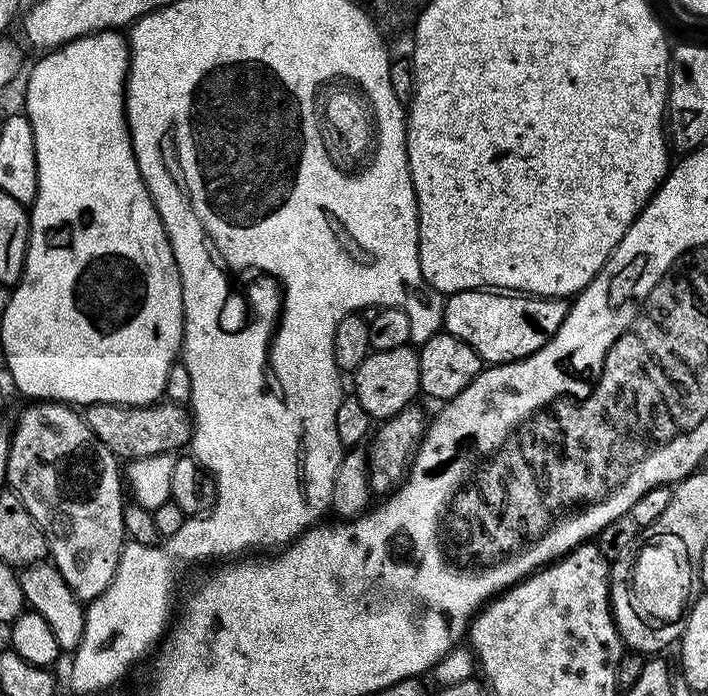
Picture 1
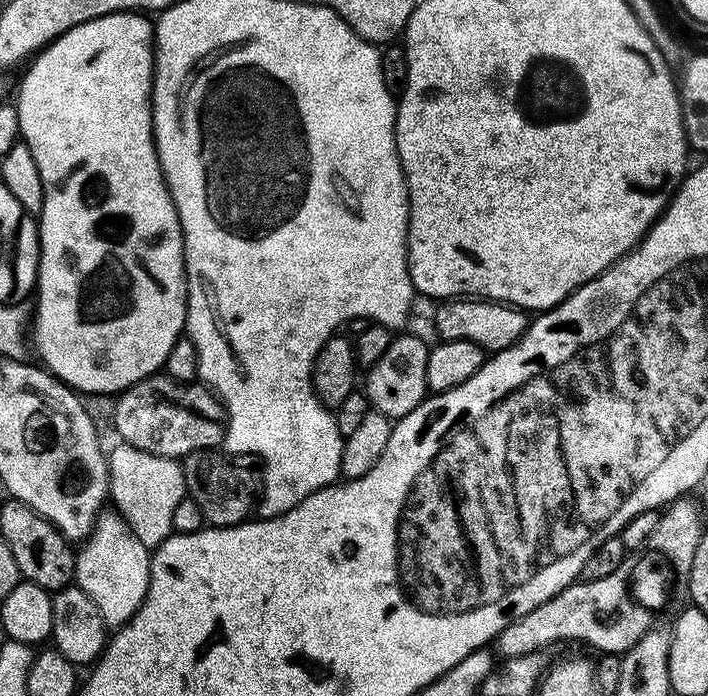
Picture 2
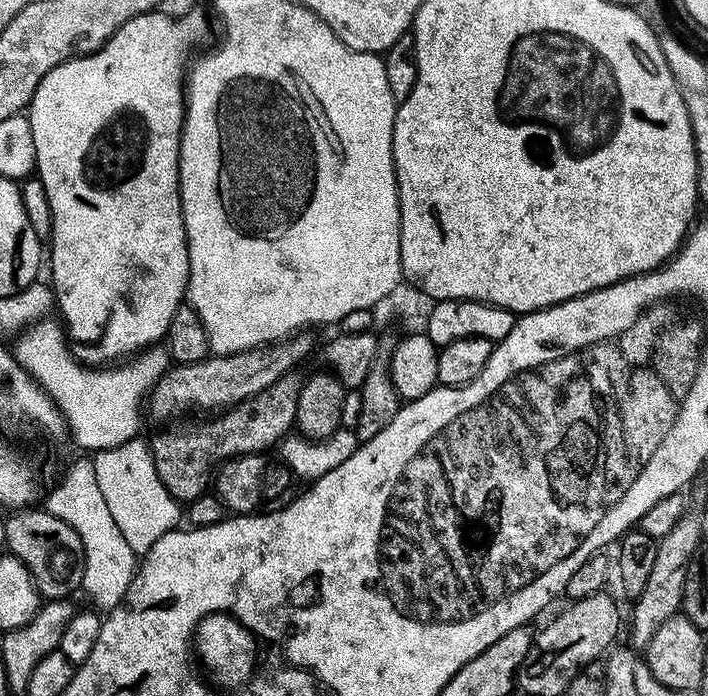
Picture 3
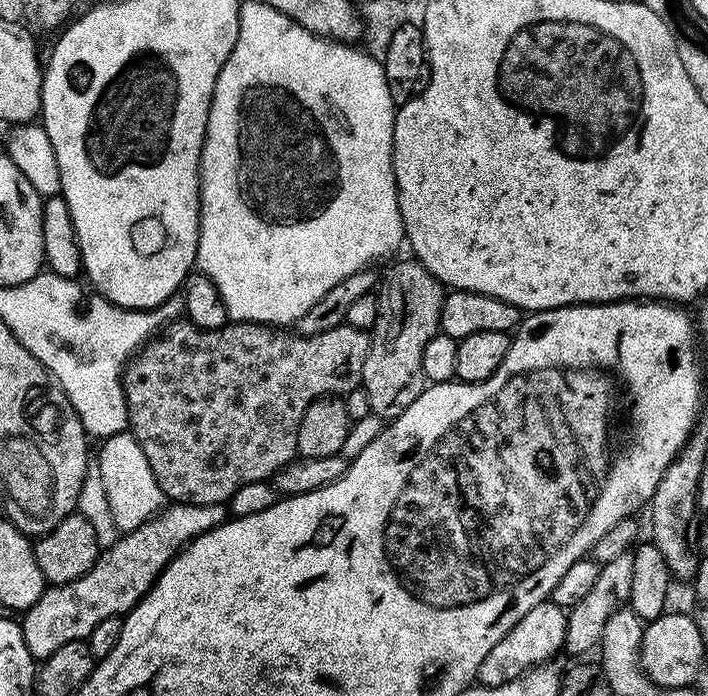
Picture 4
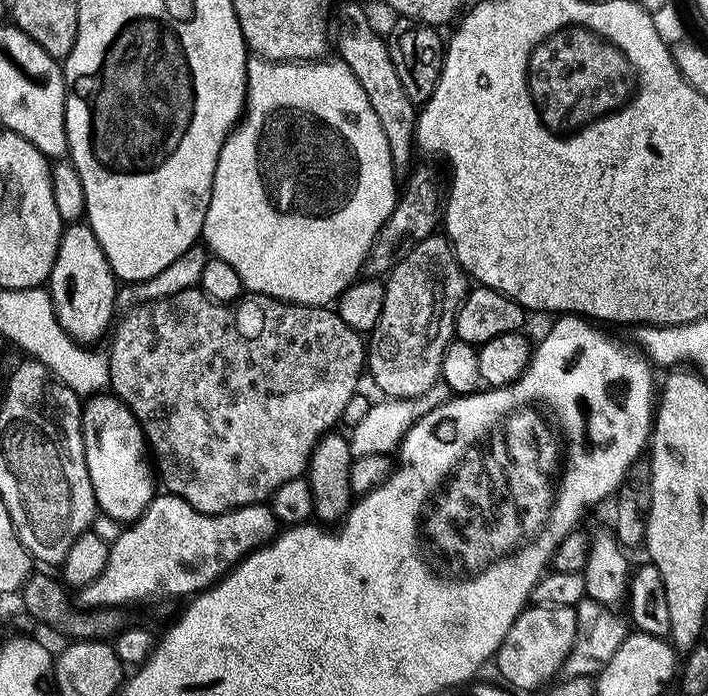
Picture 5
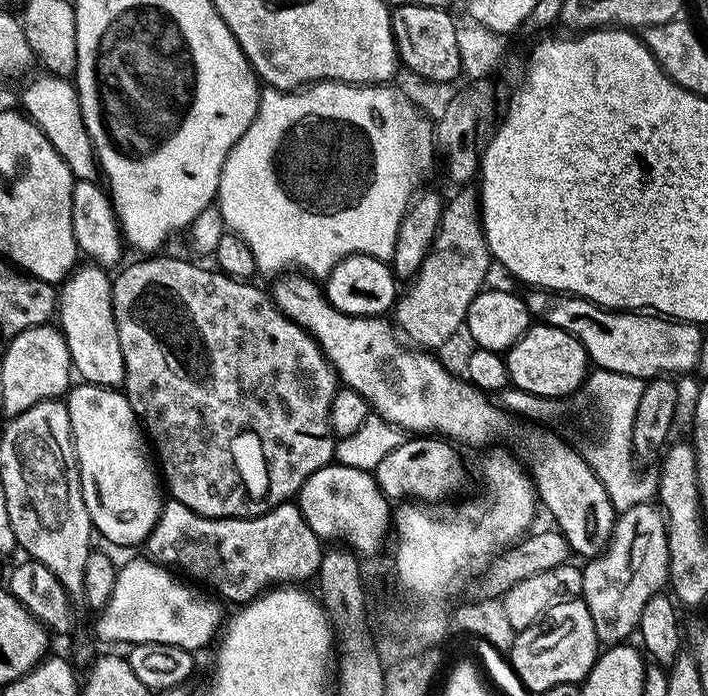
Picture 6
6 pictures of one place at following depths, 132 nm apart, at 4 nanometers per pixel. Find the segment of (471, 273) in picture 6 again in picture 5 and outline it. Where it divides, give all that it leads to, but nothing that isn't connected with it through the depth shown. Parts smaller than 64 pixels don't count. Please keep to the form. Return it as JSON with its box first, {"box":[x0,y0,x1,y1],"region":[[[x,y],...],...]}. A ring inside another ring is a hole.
{"box":[366,234,470,400],"region":[[[433,234],[428,236],[424,241],[419,241],[416,246],[409,253],[404,254],[401,259],[393,266],[392,271],[386,276],[383,281],[384,285],[384,301],[382,302],[382,314],[378,318],[378,322],[366,340],[366,372],[372,380],[376,383],[376,388],[385,397],[393,400],[413,400],[415,396],[426,394],[426,390],[430,390],[440,380],[440,367],[442,366],[442,358],[446,354],[449,344],[452,343],[456,335],[456,315],[462,306],[464,297],[470,291],[470,277],[460,263],[456,260],[456,255],[452,249],[452,244],[447,236],[443,234]]]}

